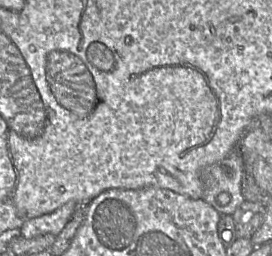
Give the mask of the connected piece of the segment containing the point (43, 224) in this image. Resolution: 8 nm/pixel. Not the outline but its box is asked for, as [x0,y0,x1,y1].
[20,201,79,239]

